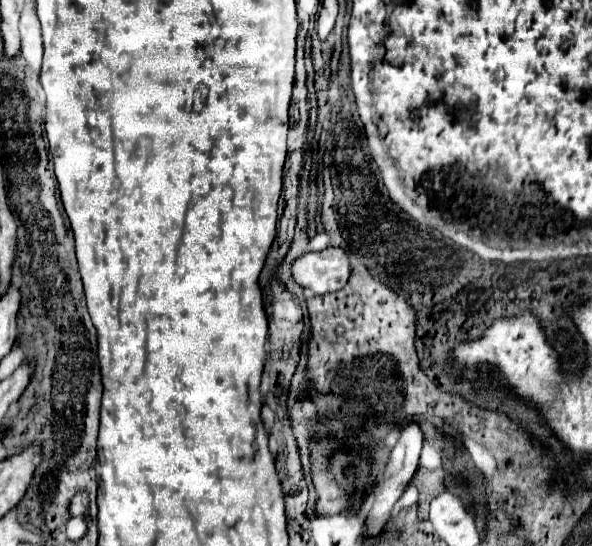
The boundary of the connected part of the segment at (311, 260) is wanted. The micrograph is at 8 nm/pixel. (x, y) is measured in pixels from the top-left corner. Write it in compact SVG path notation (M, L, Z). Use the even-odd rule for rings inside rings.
M323 248L319 252L307 252L299 258L293 260L291 272L293 272L293 280L301 286L311 290L313 294L327 294L327 292L337 292L341 290L341 286L345 286L345 282L349 280L349 258L341 248Z

